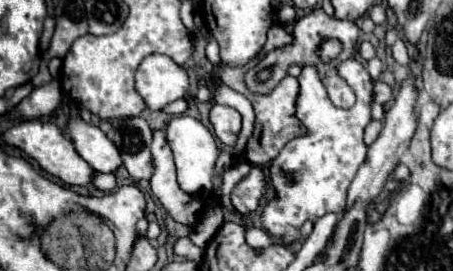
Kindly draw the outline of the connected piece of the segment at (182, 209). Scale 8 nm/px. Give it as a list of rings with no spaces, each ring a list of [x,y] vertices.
[[[163,130],[153,132],[153,144],[151,144],[151,154],[153,154],[153,166],[155,172],[151,176],[151,190],[163,204],[163,208],[181,224],[193,226],[197,218],[201,216],[199,212],[205,210],[205,200],[197,196],[185,194],[175,178],[175,164],[173,164],[173,152],[165,140]]]

